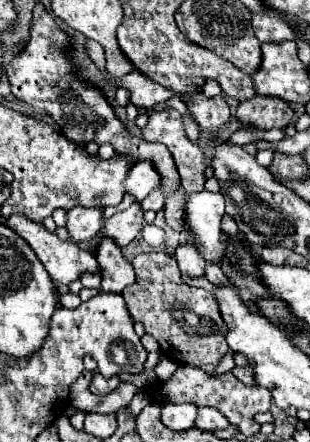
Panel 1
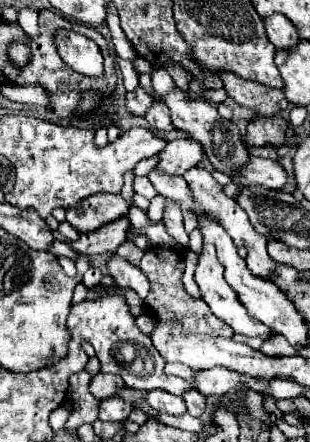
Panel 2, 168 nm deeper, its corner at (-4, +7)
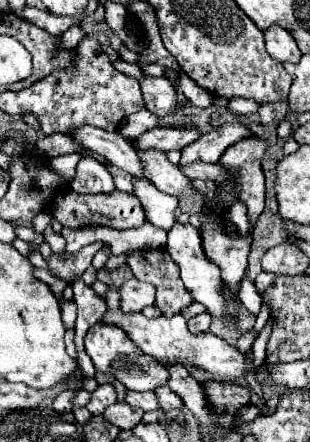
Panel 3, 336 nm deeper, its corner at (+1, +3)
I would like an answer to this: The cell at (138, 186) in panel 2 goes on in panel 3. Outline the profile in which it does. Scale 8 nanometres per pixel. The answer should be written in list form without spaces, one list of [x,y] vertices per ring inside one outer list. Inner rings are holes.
[[[109,167],[109,173],[113,175],[113,179],[115,179],[115,187],[119,189],[119,191],[123,191],[123,193],[133,193],[133,177],[129,177],[129,173],[125,173],[125,171],[121,171],[121,169],[117,169],[117,167]]]

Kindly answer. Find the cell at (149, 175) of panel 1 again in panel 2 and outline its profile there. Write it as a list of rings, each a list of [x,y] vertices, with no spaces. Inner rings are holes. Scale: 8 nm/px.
[[[176,139],[160,151],[158,169],[170,175],[182,175],[184,171],[196,167],[204,159],[204,149],[194,139]]]

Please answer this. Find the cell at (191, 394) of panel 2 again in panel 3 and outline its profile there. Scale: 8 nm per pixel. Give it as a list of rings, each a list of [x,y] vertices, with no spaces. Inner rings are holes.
[[[169,387],[155,389],[155,393],[157,393],[157,399],[161,401],[161,409],[163,409],[163,411],[169,411],[169,409],[183,409],[181,397],[177,397],[177,393],[173,393]]]

